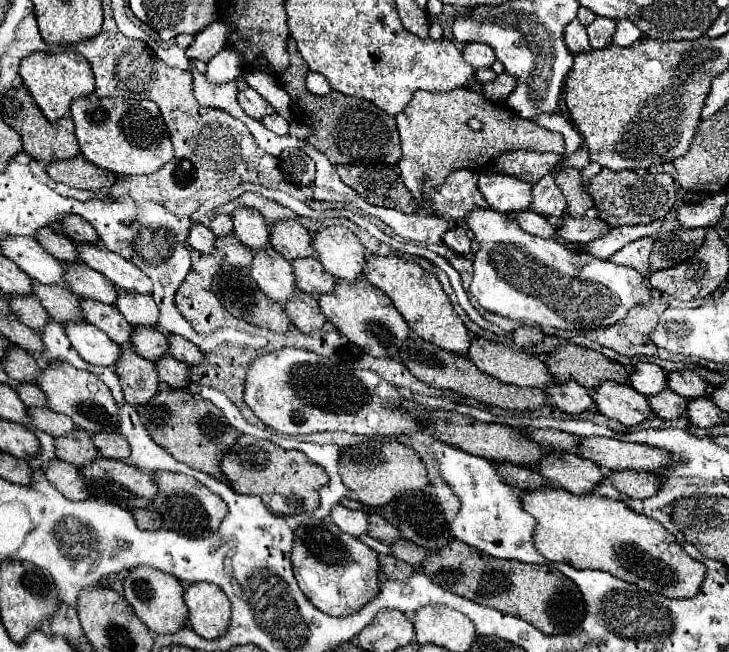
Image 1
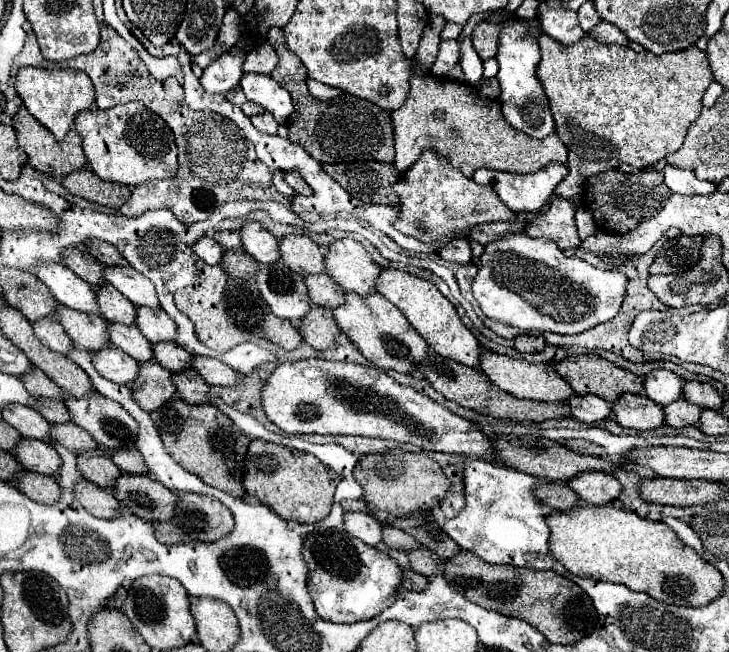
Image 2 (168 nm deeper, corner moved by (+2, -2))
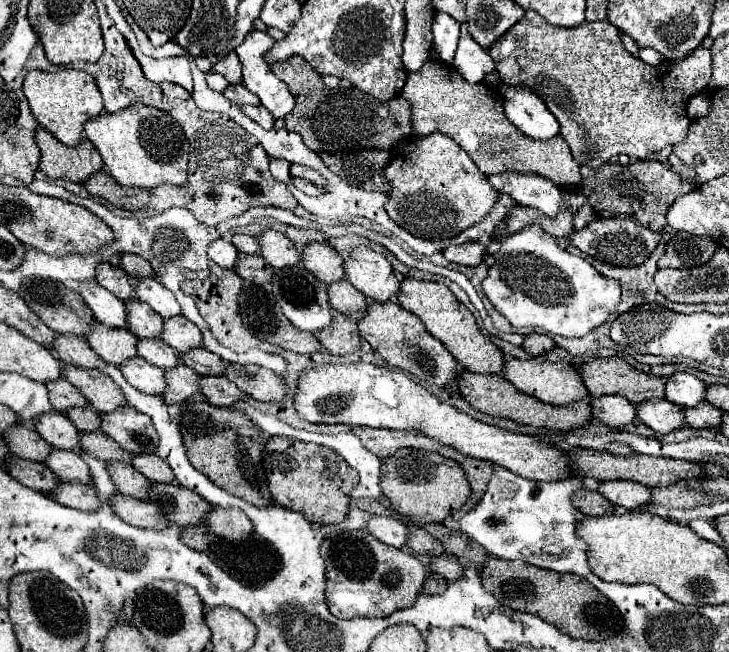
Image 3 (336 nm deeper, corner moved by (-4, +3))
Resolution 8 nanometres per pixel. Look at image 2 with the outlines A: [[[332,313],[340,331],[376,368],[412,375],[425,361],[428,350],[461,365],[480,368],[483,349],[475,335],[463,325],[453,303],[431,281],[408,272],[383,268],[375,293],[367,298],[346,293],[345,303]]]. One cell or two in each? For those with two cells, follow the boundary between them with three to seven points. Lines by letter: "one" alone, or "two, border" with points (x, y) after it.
A: two, border (376, 292), (380, 292), (405, 317), (430, 349)

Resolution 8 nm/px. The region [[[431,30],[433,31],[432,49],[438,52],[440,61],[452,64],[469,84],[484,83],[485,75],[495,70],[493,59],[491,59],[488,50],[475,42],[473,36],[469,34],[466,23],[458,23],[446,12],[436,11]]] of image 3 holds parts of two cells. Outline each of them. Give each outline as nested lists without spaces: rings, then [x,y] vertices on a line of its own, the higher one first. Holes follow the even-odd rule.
[[[436,11],[431,30],[433,31],[432,49],[438,52],[440,61],[452,64],[460,38],[460,23],[455,18],[449,17],[446,12]]]
[[[460,23],[460,38],[452,65],[469,84],[484,83],[485,75],[495,70],[488,50],[475,42],[466,23]]]

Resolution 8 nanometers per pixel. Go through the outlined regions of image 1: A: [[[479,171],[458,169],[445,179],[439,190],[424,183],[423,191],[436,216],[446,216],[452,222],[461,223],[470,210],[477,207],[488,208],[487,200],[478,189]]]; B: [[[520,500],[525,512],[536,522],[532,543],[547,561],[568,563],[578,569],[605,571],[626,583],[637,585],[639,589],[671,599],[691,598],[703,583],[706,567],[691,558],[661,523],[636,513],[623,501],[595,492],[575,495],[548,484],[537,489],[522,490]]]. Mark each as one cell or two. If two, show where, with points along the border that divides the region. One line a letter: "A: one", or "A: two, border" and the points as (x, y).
A: one
B: one

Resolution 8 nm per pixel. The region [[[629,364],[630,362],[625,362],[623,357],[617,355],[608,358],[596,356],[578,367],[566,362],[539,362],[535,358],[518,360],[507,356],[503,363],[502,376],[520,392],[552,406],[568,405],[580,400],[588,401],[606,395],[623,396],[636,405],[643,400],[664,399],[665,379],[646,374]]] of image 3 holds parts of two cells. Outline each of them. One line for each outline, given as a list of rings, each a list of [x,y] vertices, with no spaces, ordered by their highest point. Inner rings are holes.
[[[617,355],[608,358],[596,356],[587,363],[580,364],[576,370],[579,371],[592,399],[606,395],[618,395],[628,398],[629,402],[636,405],[643,400],[664,399],[665,379],[657,375],[646,374],[629,364],[630,362],[625,362],[623,357]]]
[[[507,356],[503,363],[502,376],[520,392],[529,394],[541,402],[552,404],[552,406],[563,406],[591,399],[589,390],[585,387],[576,366],[566,362],[539,362],[535,358],[518,360]]]

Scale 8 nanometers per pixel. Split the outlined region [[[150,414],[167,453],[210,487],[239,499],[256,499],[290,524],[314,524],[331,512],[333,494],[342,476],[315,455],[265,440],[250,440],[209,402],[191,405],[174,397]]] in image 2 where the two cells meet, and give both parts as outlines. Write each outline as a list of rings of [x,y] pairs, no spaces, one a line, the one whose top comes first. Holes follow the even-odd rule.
[[[174,397],[171,402],[163,404],[159,410],[150,414],[158,427],[165,450],[185,471],[194,473],[205,484],[232,497],[248,497],[243,481],[250,438],[239,431],[225,413],[209,402],[191,405]]]
[[[250,440],[245,462],[243,488],[248,497],[264,503],[290,524],[314,524],[331,512],[333,494],[342,476],[315,455],[278,443]]]

